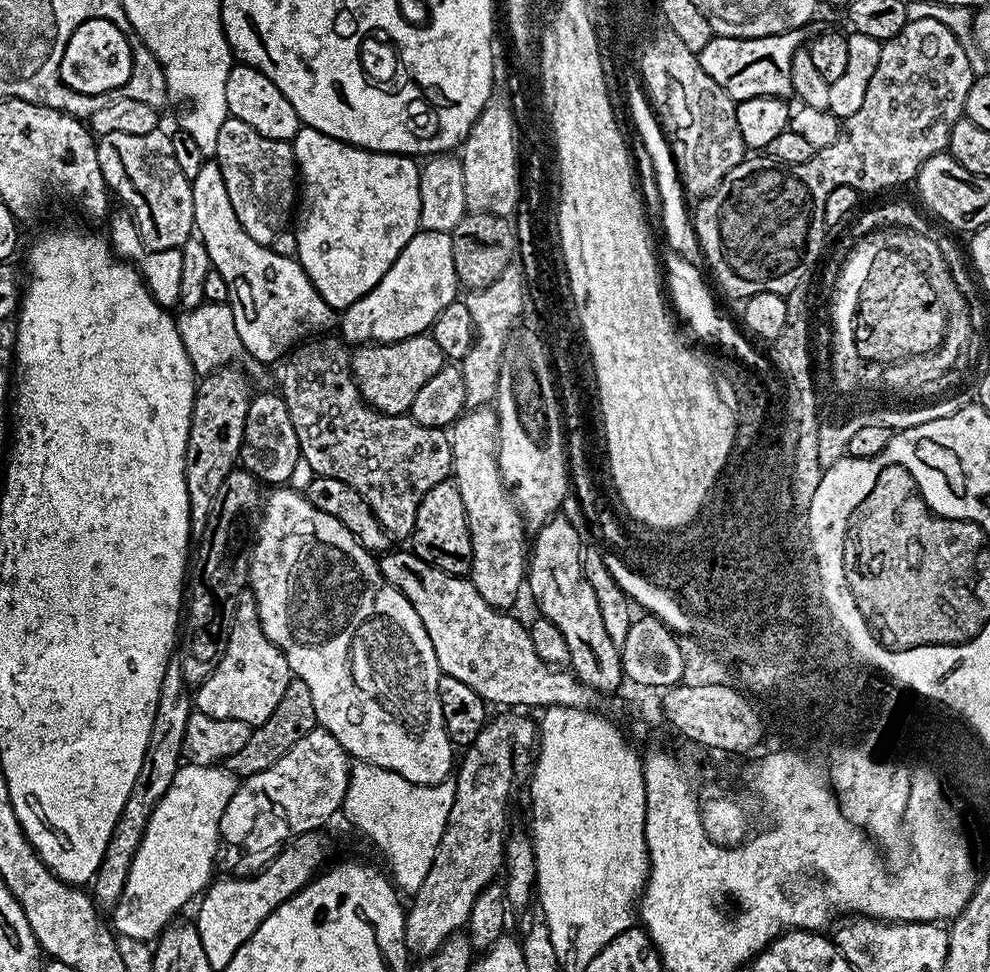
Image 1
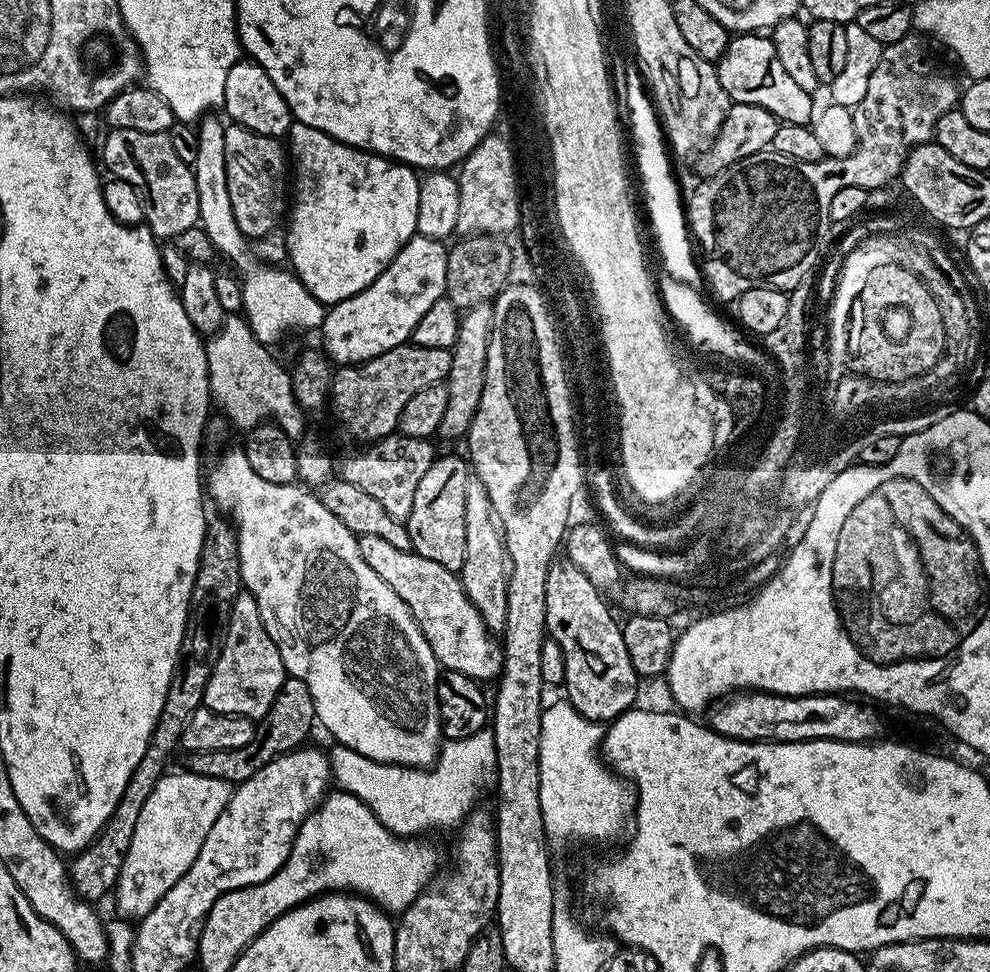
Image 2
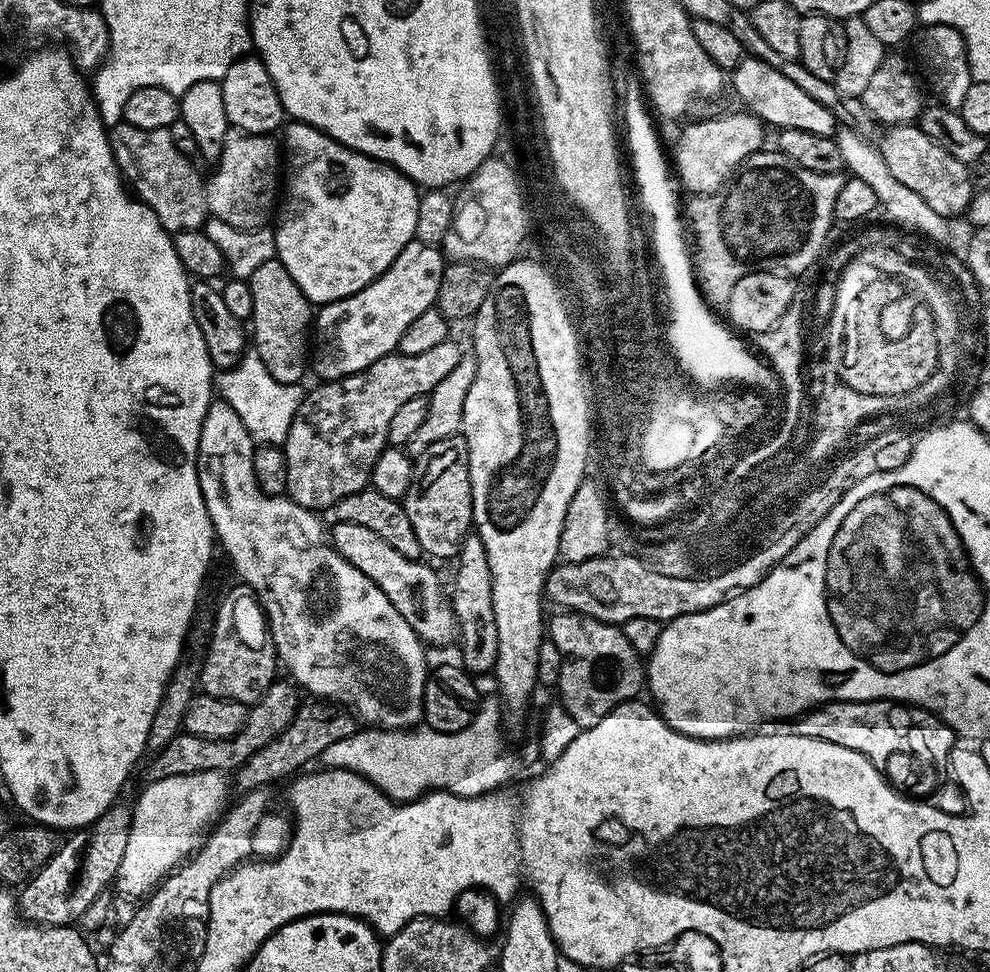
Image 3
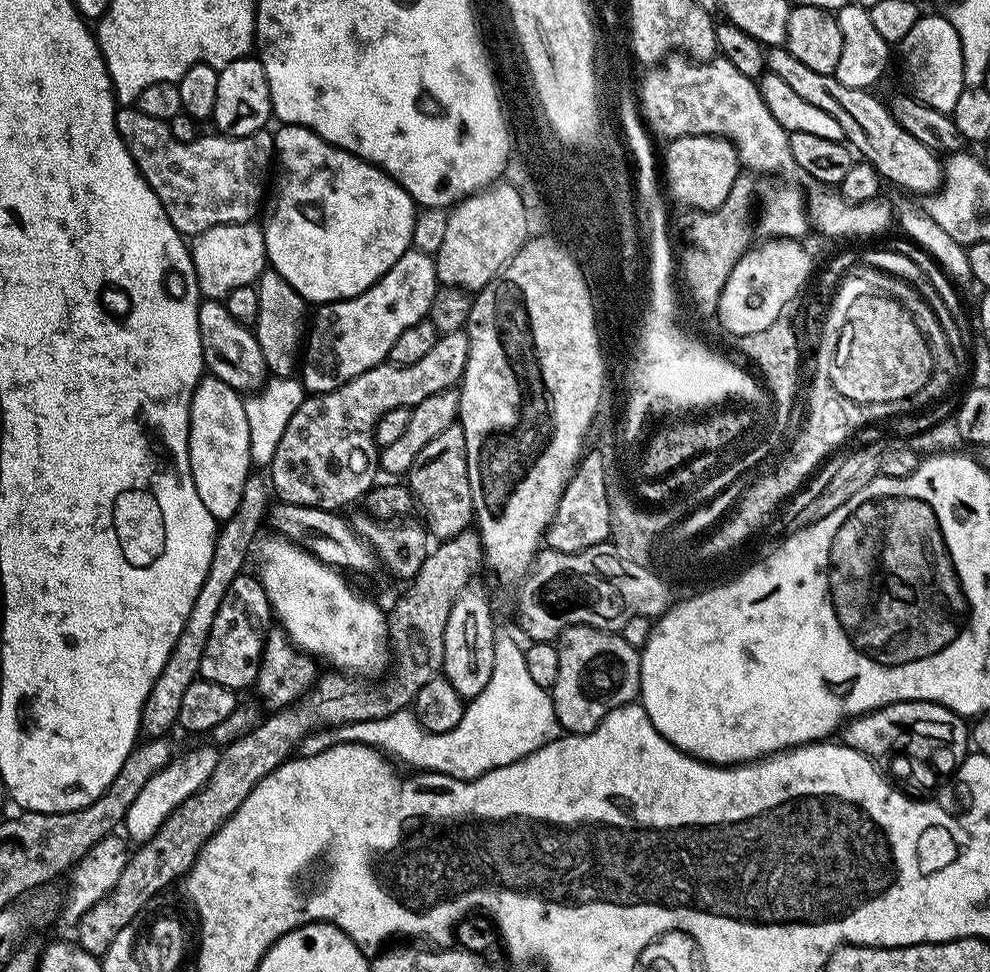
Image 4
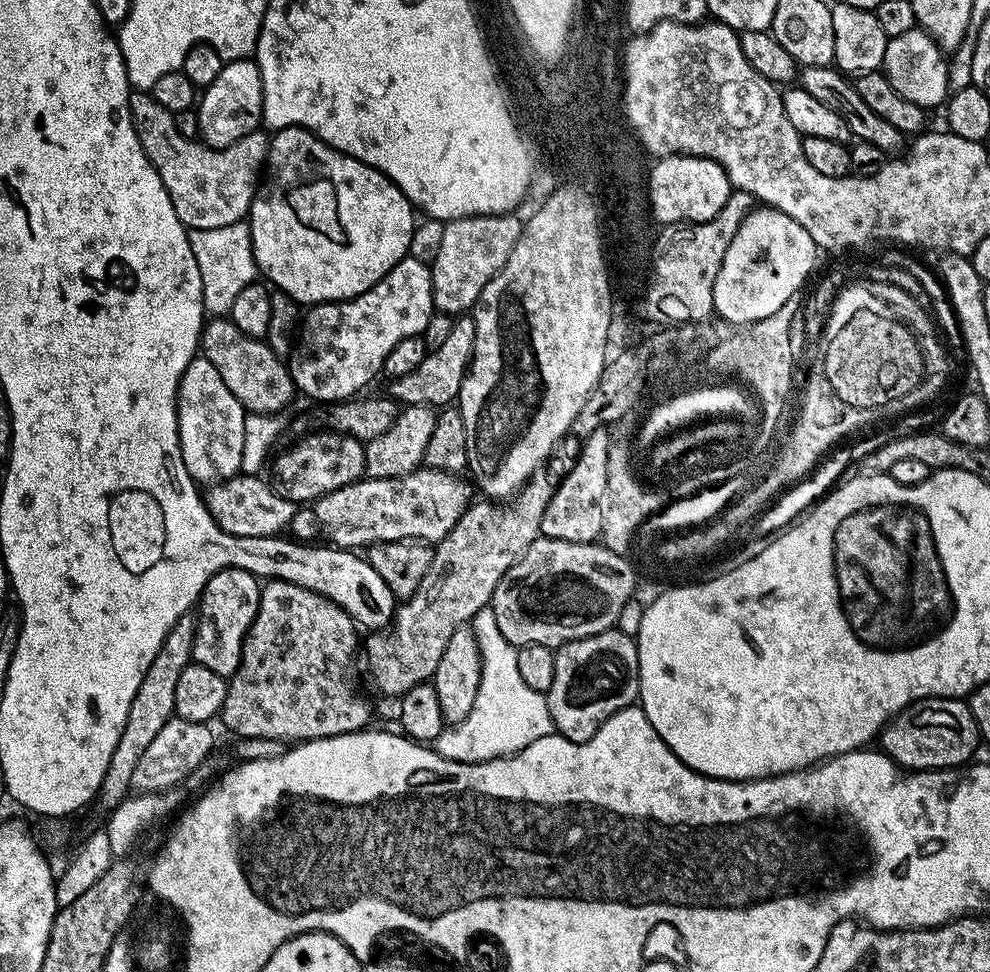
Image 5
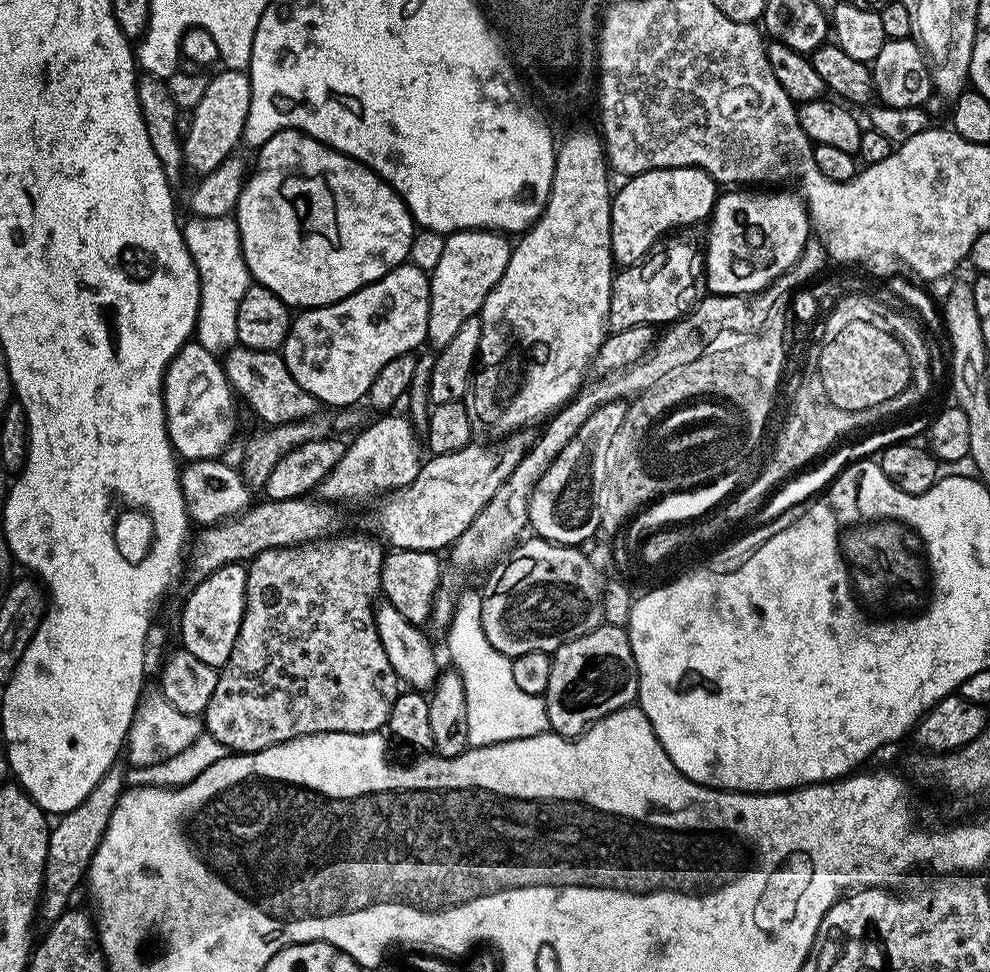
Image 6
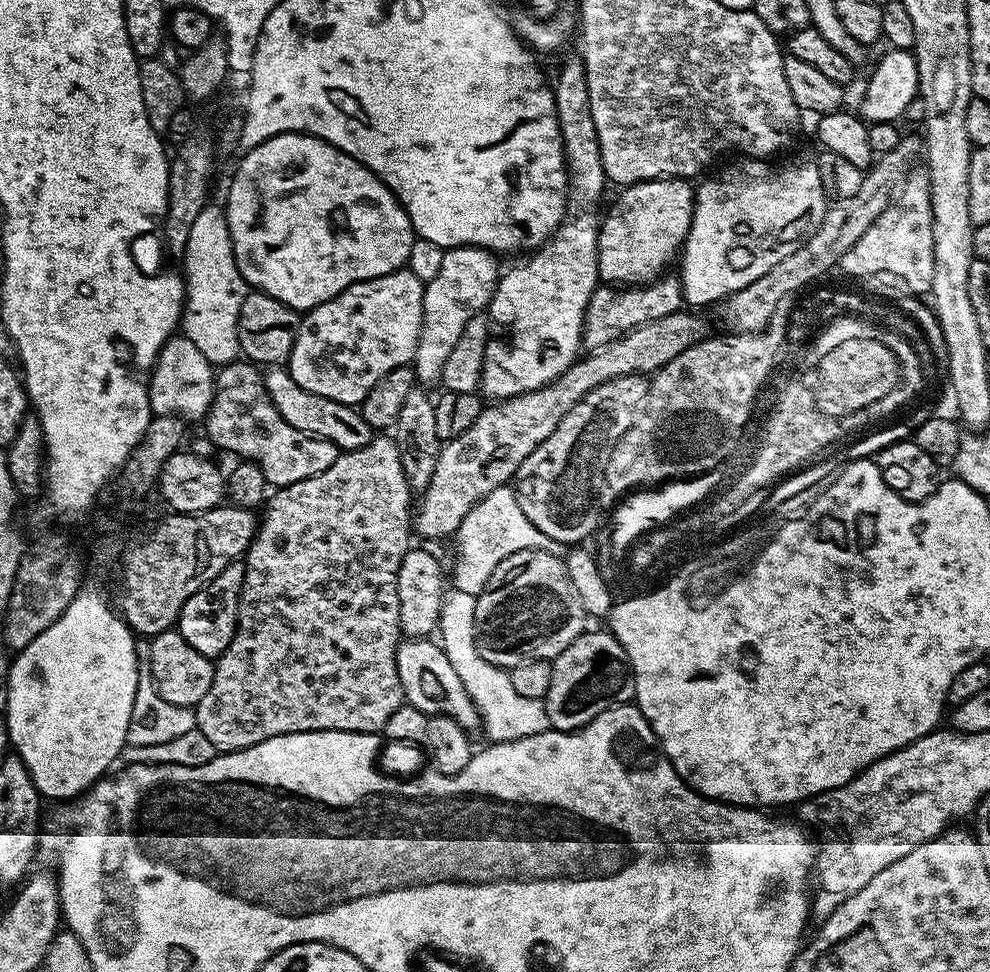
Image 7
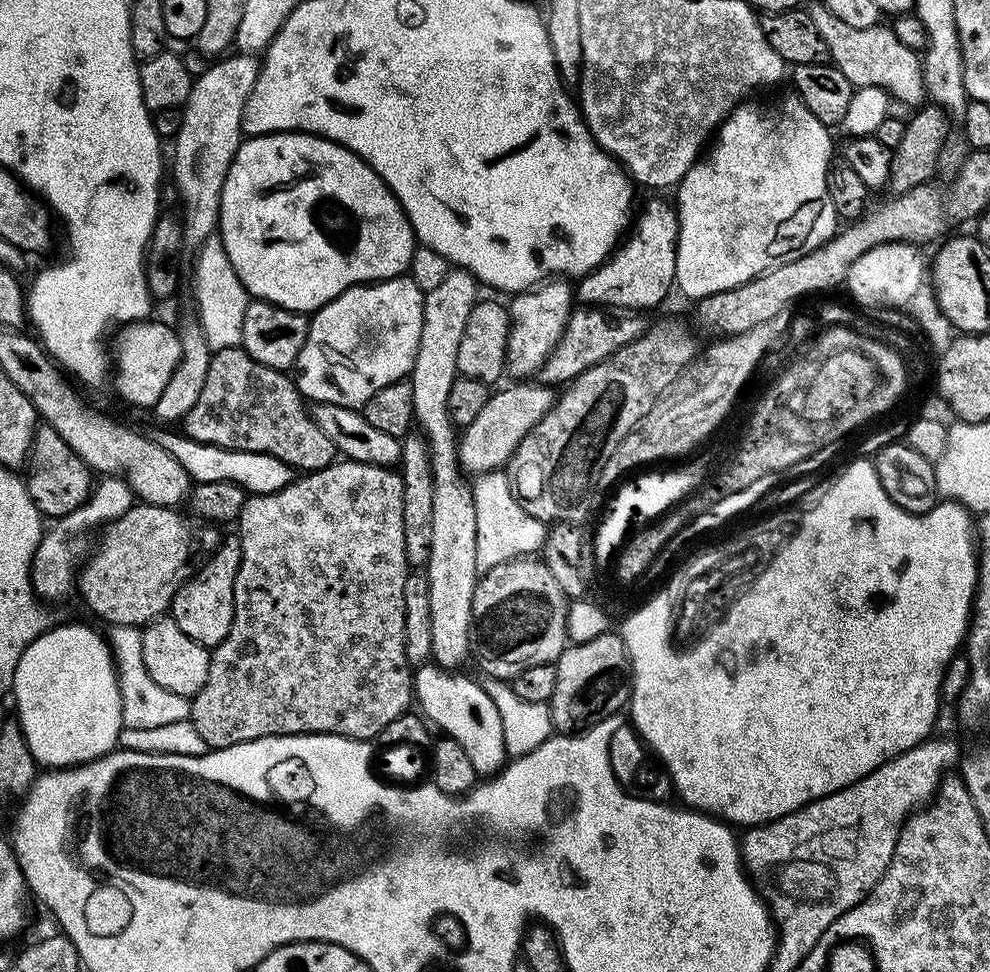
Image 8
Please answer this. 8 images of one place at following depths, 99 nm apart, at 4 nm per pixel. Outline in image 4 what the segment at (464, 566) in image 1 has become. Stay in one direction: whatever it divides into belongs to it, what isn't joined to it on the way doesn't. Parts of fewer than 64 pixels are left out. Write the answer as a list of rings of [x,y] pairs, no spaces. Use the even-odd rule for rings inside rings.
[[[459,422],[446,426],[442,434],[422,446],[422,454],[414,458],[414,466],[406,473],[406,484],[413,497],[424,503],[423,523],[437,541],[453,540],[458,534],[469,531],[474,513],[466,462],[466,434]]]

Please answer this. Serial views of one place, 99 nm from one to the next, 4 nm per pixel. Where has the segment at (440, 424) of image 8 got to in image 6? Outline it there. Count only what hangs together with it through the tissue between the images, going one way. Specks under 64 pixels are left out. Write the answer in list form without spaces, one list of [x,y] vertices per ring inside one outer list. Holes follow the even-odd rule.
[[[471,228],[444,237],[442,259],[430,273],[430,306],[428,307],[427,343],[439,350],[450,346],[454,334],[466,323],[466,318],[479,316],[490,290],[498,286],[498,278],[506,274],[513,241],[505,233],[490,232],[487,228]]]

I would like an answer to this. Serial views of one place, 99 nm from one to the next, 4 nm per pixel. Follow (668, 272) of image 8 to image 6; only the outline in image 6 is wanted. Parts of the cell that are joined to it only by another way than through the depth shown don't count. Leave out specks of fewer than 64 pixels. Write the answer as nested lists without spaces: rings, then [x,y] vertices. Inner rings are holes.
[[[659,168],[627,177],[612,197],[610,246],[617,265],[639,264],[649,255],[656,241],[675,233],[683,224],[707,221],[716,204],[716,179],[700,168]]]

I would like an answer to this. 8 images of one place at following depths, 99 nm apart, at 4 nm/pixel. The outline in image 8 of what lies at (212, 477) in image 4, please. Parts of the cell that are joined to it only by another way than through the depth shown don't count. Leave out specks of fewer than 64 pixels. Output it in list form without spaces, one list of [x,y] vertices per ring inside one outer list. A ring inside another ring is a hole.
[[[137,322],[129,324],[119,333],[117,352],[114,352],[114,380],[116,388],[124,400],[144,410],[151,410],[162,398],[162,390],[174,374],[180,361],[180,337],[177,329],[167,328],[164,324]],[[124,332],[124,333],[123,333]]]

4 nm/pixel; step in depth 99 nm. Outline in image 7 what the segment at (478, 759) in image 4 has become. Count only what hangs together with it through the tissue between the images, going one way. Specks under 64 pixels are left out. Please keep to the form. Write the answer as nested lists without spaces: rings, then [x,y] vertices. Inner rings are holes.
[[[449,589],[444,596],[440,626],[438,629],[440,644],[450,661],[450,666],[458,673],[462,684],[466,686],[476,708],[480,711],[483,731],[493,743],[521,740],[532,737],[549,729],[548,712],[543,701],[525,698],[511,685],[508,672],[494,666],[480,654],[476,644],[476,623],[474,610],[476,597],[456,589]]]

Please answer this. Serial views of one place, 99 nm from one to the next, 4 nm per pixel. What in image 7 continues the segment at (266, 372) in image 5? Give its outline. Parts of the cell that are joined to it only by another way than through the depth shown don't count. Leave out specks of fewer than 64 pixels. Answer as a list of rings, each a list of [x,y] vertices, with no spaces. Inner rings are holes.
[[[272,366],[265,372],[268,373],[264,376],[263,391],[278,410],[278,414],[294,430],[319,438],[329,445],[337,444],[332,446],[346,452],[358,450],[372,441],[374,429],[361,418],[359,411],[353,405],[334,402],[330,398],[322,398],[322,394],[310,394],[310,390],[302,390],[302,386],[294,382],[287,367]]]

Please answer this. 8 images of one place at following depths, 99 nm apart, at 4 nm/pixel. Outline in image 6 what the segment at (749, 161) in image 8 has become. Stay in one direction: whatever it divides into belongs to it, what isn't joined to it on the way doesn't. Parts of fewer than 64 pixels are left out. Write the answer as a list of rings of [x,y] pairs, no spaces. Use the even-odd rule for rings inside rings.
[[[728,190],[725,194],[717,195],[716,204],[712,207],[712,215],[708,228],[708,244],[704,248],[704,274],[706,277],[706,288],[709,293],[714,295],[740,295],[763,292],[769,284],[773,284],[784,271],[790,266],[794,266],[796,259],[802,254],[804,244],[810,239],[810,221],[808,218],[807,207],[799,195],[791,196],[788,190]]]

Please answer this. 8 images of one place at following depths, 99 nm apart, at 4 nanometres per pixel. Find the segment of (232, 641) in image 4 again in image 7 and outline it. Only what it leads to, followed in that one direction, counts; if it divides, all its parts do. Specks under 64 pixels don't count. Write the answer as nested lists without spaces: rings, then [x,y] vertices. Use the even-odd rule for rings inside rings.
[[[243,559],[230,562],[226,570],[219,572],[211,582],[203,584],[189,600],[184,603],[180,611],[178,630],[198,654],[209,658],[219,658],[230,646],[236,629],[236,615],[238,614],[238,598],[244,581]]]

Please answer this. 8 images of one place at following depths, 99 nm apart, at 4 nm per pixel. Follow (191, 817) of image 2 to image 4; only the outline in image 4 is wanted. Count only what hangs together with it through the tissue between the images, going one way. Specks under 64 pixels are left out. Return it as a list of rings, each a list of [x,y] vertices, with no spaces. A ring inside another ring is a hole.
[[[215,747],[212,748],[192,748],[181,756],[180,753],[173,755],[171,762],[142,786],[142,792],[138,798],[134,798],[134,806],[130,806],[123,823],[123,827],[128,828],[136,842],[149,840],[179,804],[186,802],[186,798],[195,796],[204,787],[210,774],[214,774],[214,766],[218,766],[220,757],[220,752]]]

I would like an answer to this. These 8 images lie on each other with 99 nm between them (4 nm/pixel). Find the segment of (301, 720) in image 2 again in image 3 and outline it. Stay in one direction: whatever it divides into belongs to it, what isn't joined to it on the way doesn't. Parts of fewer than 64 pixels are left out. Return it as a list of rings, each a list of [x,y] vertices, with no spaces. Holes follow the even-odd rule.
[[[283,679],[273,680],[271,686],[260,695],[259,700],[249,707],[244,729],[238,734],[234,734],[232,739],[198,738],[194,734],[181,731],[180,735],[175,736],[170,742],[166,742],[166,746],[153,755],[156,757],[153,758],[152,765],[148,768],[147,779],[149,781],[161,780],[195,772],[235,773],[236,769],[241,768],[262,746],[266,746],[282,730],[288,728],[294,714],[300,709],[302,696],[297,685]]]

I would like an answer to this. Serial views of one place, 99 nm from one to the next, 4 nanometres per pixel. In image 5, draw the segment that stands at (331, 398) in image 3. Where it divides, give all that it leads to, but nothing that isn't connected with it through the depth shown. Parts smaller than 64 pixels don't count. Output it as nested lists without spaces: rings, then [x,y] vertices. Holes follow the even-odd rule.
[[[464,314],[453,323],[450,335],[438,350],[429,352],[418,366],[418,370],[410,370],[410,374],[402,374],[402,378],[391,381],[386,388],[387,395],[401,405],[426,404],[429,406],[448,406],[459,397],[464,375],[470,370],[476,323],[471,315]],[[316,430],[299,437],[295,443],[289,452],[284,452],[277,458],[276,465],[272,468],[272,476],[270,475],[272,489],[283,500],[311,502],[342,486],[353,484],[365,475],[364,444],[352,436]]]

